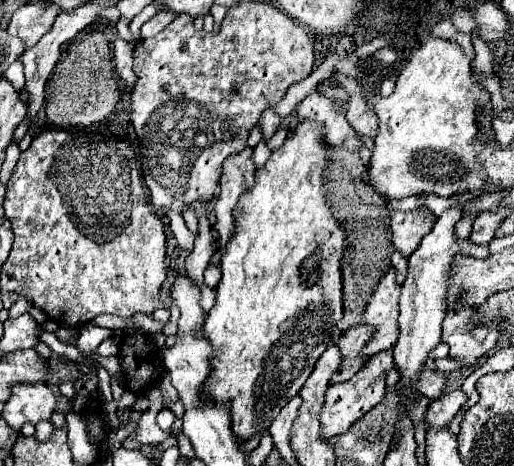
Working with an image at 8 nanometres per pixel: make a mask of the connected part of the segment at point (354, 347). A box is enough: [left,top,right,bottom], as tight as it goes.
[330,326,374,384]

